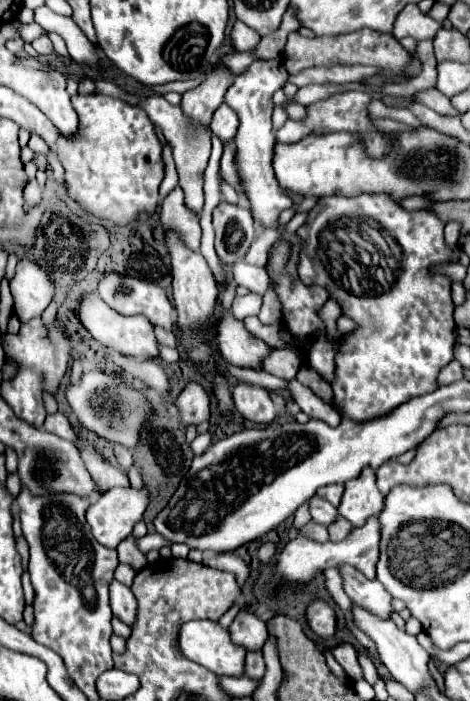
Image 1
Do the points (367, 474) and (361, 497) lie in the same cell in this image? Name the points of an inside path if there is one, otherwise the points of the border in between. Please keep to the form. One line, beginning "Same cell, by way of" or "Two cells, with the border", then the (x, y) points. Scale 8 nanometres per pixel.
Same cell, by way of (365, 486)

